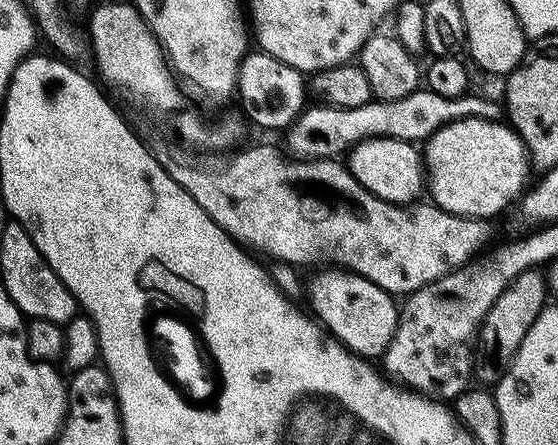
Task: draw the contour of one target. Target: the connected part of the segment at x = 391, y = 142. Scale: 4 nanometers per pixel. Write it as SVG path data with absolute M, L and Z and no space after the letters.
M366 138L350 147L348 167L359 184L380 200L410 204L418 198L417 194L424 190L424 158L413 142L395 138Z

